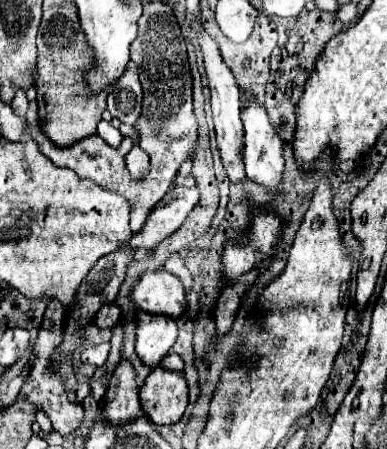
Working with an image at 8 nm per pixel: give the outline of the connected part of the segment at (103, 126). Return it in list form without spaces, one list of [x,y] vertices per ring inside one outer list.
[[[100,121],[98,123],[98,131],[96,131],[108,145],[112,145],[112,147],[118,147],[120,145],[120,141],[122,141],[122,135],[120,135],[120,131],[112,125],[112,123],[108,123],[108,121]]]

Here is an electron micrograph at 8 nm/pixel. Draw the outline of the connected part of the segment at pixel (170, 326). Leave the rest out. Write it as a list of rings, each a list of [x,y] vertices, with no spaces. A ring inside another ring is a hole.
[[[136,311],[136,353],[144,365],[156,367],[178,337],[176,321],[154,313]]]

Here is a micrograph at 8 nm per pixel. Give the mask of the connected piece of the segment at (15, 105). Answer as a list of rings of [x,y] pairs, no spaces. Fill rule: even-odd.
[[[19,89],[12,100],[11,107],[20,117],[26,118],[26,113],[29,107],[29,101],[26,97],[26,92]]]

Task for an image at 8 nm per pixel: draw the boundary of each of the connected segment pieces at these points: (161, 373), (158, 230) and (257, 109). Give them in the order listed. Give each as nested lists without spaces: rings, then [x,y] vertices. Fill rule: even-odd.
[[[156,367],[140,387],[140,401],[144,415],[154,425],[176,423],[188,403],[188,385],[182,373]]]
[[[172,187],[160,205],[152,209],[148,215],[148,225],[140,229],[140,233],[134,233],[124,247],[130,249],[154,249],[160,241],[164,241],[168,235],[178,231],[182,221],[188,217],[192,207],[198,203],[198,189],[186,189],[186,187]]]
[[[250,97],[246,107],[242,109],[242,123],[244,123],[244,145],[242,145],[242,161],[246,175],[256,181],[258,185],[266,187],[268,191],[276,191],[282,171],[284,171],[284,157],[282,157],[282,141],[276,133],[276,127],[270,123],[268,113],[260,99]]]

